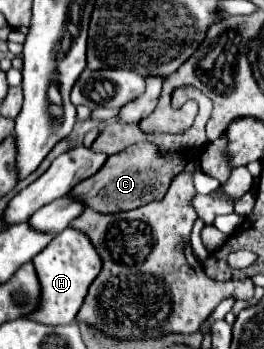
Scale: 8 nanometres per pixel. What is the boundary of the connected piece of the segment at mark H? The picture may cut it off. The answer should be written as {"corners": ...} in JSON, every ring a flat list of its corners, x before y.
{"corners":[[65,228,59,236,51,240,51,244,45,250,41,250,33,258,33,266,41,284,41,300,31,314,25,314,25,318,47,326,71,324,83,304,89,284,101,270,101,258,93,250,93,244,79,230]]}

